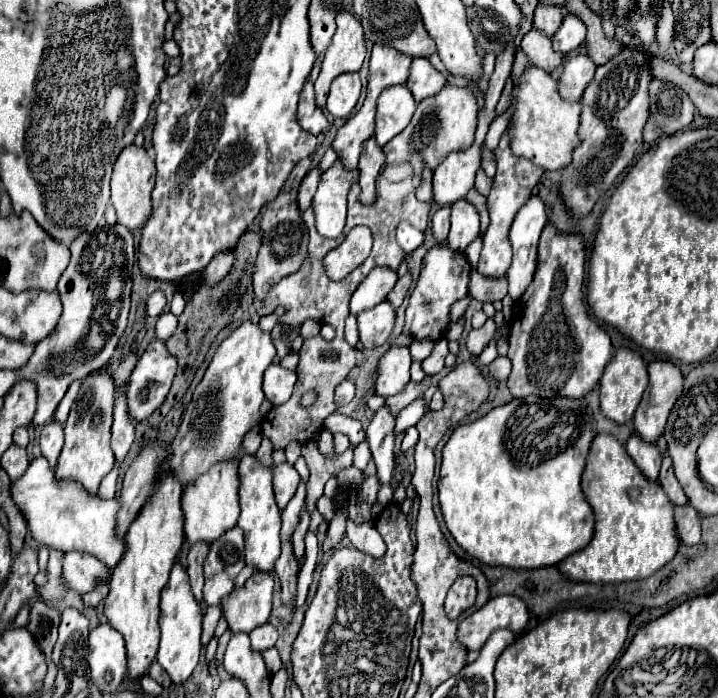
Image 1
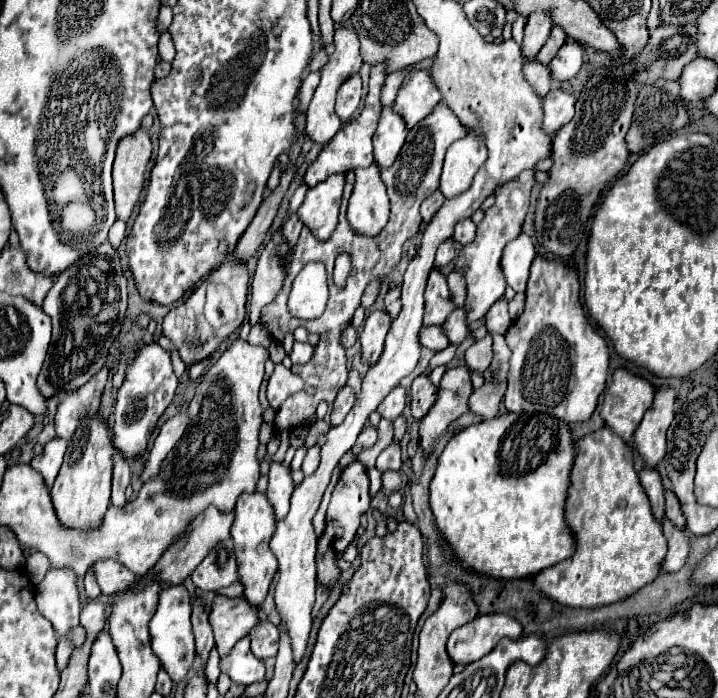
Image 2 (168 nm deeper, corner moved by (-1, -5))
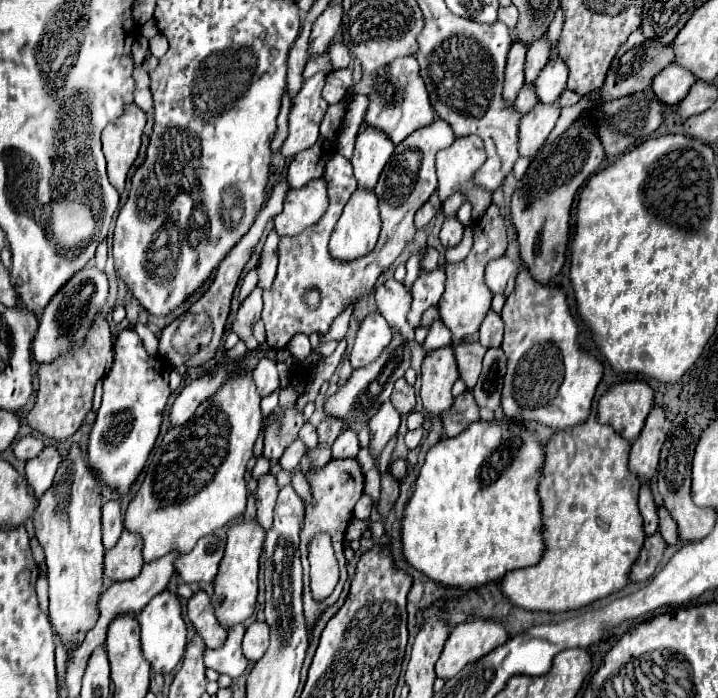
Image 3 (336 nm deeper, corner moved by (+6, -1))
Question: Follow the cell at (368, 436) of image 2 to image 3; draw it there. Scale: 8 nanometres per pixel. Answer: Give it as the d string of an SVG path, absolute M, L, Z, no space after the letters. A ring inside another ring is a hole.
M346 430L334 442L334 446L332 446L332 458L356 458L358 450L360 450L358 434L354 430Z

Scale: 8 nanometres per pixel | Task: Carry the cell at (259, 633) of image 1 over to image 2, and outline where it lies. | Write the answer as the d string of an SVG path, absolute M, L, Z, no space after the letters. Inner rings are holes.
M269 620L257 622L251 632L251 650L255 652L257 658L267 660L271 656L277 656L277 644L279 644L279 628L275 624L271 624Z

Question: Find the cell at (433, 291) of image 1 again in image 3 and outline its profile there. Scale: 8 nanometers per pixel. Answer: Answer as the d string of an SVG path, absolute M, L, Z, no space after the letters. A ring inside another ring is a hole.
M436 268L432 272L420 272L418 280L412 284L410 294L412 294L412 308L408 314L408 322L416 328L422 322L422 314L430 308L436 306L442 292L444 292L444 268Z

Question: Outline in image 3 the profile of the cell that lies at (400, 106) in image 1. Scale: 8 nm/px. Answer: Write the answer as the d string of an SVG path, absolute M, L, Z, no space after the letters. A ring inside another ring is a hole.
M364 128L358 134L354 156L350 162L354 166L354 176L360 188L374 188L392 152L394 142L386 136L386 132L378 128Z

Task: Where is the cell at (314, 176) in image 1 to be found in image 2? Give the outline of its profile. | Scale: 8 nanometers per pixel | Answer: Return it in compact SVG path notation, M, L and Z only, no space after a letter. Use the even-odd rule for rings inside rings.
M293 214L285 224L283 224L283 240L289 244L289 248L293 248L297 244L297 238L299 238L299 232L301 232L303 224L301 220L297 220L297 214Z

